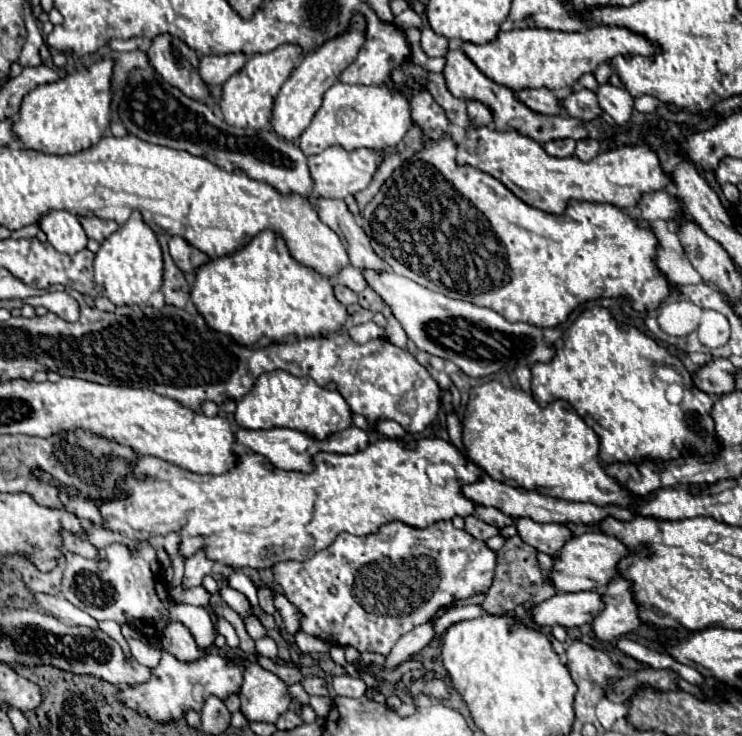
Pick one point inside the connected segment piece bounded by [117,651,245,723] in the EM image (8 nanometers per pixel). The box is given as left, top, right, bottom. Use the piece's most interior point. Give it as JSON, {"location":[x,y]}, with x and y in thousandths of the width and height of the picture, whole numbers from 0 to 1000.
{"location":[235,935]}

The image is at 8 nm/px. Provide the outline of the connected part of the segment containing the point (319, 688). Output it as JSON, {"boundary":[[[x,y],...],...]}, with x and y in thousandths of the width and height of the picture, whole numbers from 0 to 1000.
{"boundary":[[[411,920],[411,923],[406,925],[406,931],[411,933],[411,939],[414,939],[416,944],[433,944],[433,947],[441,947],[441,944],[443,944],[441,933],[433,931],[433,923],[430,923],[430,920]]]}

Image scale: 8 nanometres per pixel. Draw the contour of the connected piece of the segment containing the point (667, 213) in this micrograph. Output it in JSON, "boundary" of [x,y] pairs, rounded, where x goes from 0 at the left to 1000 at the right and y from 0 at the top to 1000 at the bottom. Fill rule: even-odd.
{"boundary":[[[880,260],[869,262],[864,273],[858,276],[858,284],[864,287],[864,295],[869,300],[885,300],[885,298],[907,298],[912,287],[918,284],[918,273],[910,270],[902,260]]]}

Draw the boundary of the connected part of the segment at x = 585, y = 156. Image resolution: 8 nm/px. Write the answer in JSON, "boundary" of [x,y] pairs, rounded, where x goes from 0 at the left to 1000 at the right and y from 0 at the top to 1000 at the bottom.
{"boundary":[[[786,189],[778,192],[778,202],[775,202],[775,213],[783,219],[796,219],[799,213],[805,213],[807,208],[807,194],[799,189]]]}

